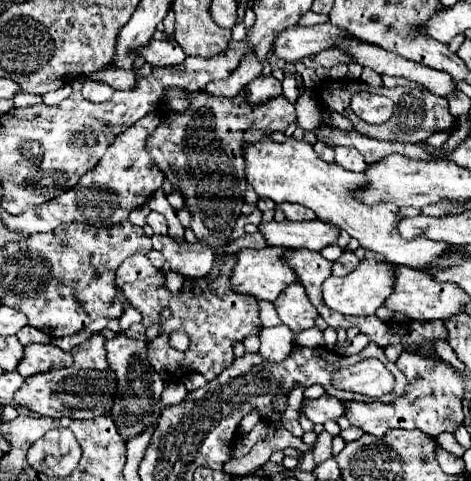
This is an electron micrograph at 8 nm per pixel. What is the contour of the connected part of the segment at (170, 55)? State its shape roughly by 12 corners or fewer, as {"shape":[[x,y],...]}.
{"shape":[[151,40],[139,50],[151,66],[175,66],[185,60],[175,40]]}

